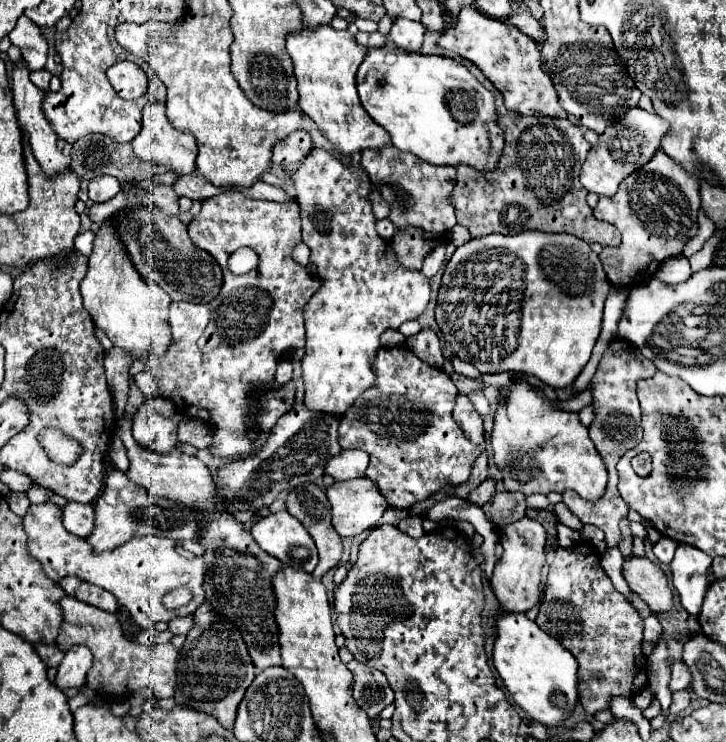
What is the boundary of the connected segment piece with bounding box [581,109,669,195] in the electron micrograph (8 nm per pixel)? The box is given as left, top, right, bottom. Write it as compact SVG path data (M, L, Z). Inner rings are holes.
M627 109L619 119L607 123L603 135L599 135L599 143L591 147L581 171L581 183L587 191L597 195L615 195L619 183L643 167L643 163L651 161L655 151L661 149L663 135L669 133L669 123L653 113L643 109Z

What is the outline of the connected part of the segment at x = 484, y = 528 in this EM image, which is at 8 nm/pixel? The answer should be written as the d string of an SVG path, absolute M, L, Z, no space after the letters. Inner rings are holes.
M447 497L435 505L431 505L431 511L427 511L425 519L429 521L441 521L441 519L453 519L455 523L459 521L469 521L479 535L483 535L485 543L481 545L481 553L485 557L485 567L483 567L484 577L487 582L493 574L493 567L495 567L495 545L497 545L497 529L493 523L487 521L485 513L481 507L469 503L467 499L459 499L459 497Z

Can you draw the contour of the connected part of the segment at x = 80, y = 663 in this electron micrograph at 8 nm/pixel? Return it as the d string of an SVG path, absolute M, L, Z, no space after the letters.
M75 645L71 647L63 661L57 667L57 675L55 675L55 685L59 689L65 687L83 687L85 685L85 675L89 671L93 663L93 655L87 647L83 645Z

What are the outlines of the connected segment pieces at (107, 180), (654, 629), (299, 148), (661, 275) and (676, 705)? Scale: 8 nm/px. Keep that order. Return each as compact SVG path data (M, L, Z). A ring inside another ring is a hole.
M99 175L99 179L91 179L89 183L89 199L93 203L103 203L115 197L121 191L121 185L111 175Z
M650 613L644 620L644 640L650 642L654 647L662 632L661 624L654 613Z
M293 131L273 147L271 161L281 167L297 167L311 151L313 141L307 131Z
M683 255L667 259L663 263L663 267L659 267L659 271L655 273L655 277L665 283L681 283L681 281L687 281L691 275L693 275L693 271L689 267L687 257L683 257Z
M683 689L683 691L673 693L673 703L671 703L669 711L671 711L671 713L681 713L681 711L685 711L685 709L687 709L689 701L691 701L691 693L689 693L689 691L685 691L685 689Z

